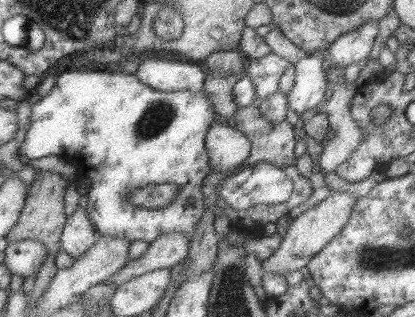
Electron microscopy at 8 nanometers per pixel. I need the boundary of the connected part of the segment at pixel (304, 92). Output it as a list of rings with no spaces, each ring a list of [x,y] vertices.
[[[303,53],[293,65],[295,68],[295,79],[286,94],[286,103],[287,108],[294,110],[297,115],[300,115],[306,110],[310,110],[310,108],[317,109],[321,107],[325,102],[324,91],[329,90],[329,86],[326,86],[325,65],[318,56]]]

